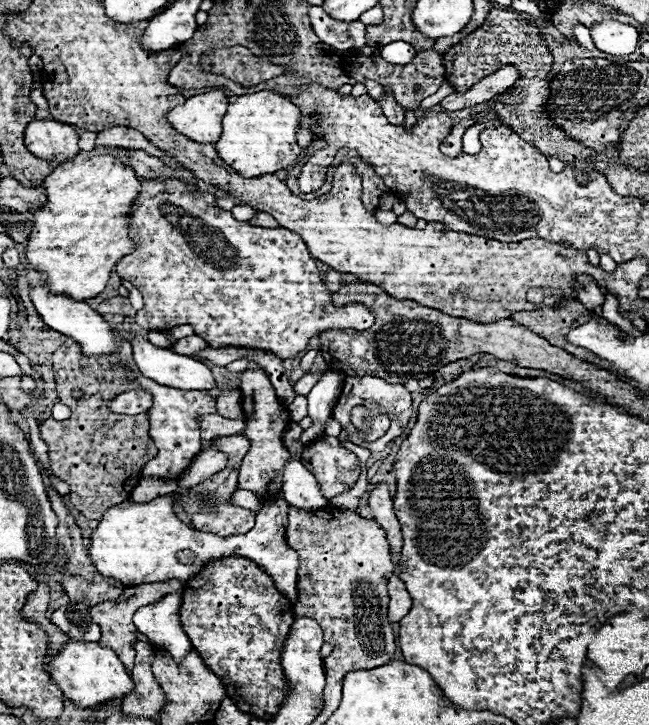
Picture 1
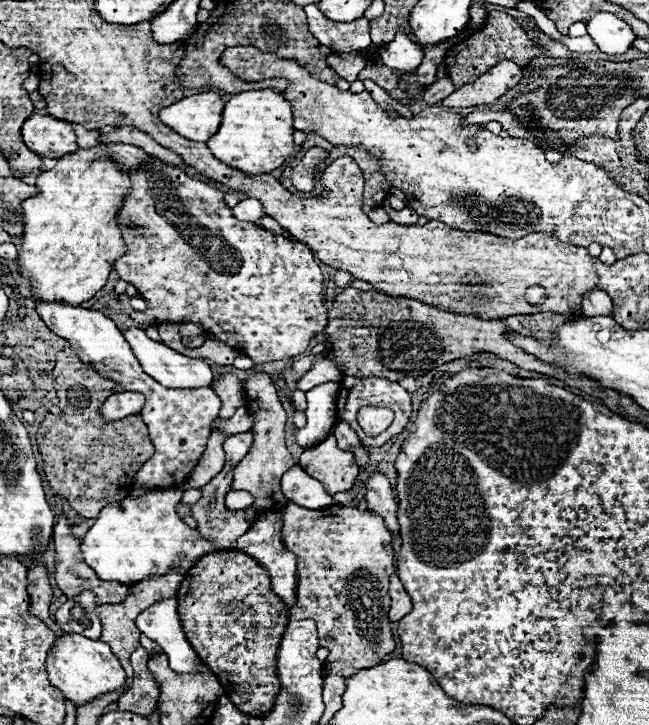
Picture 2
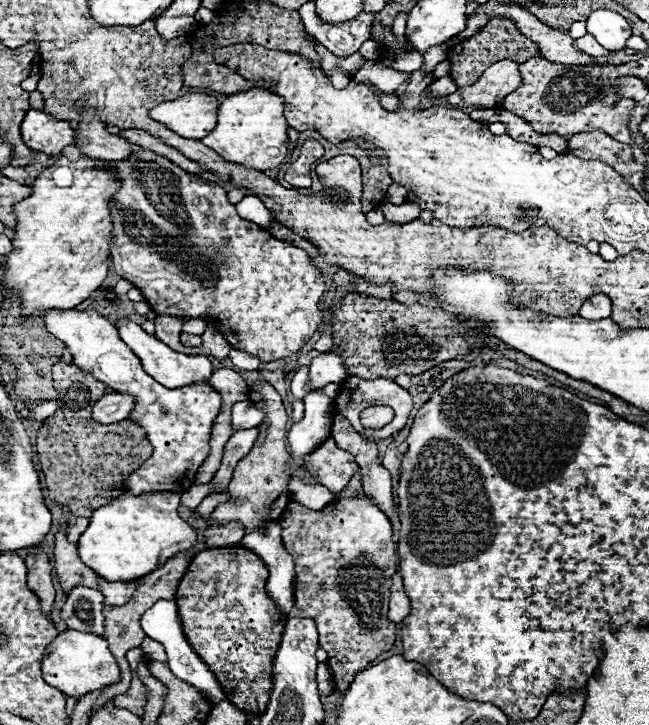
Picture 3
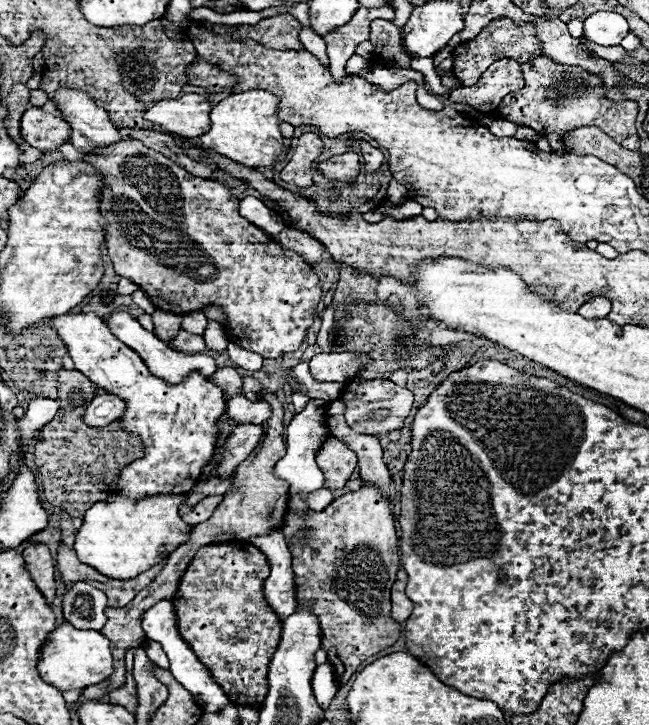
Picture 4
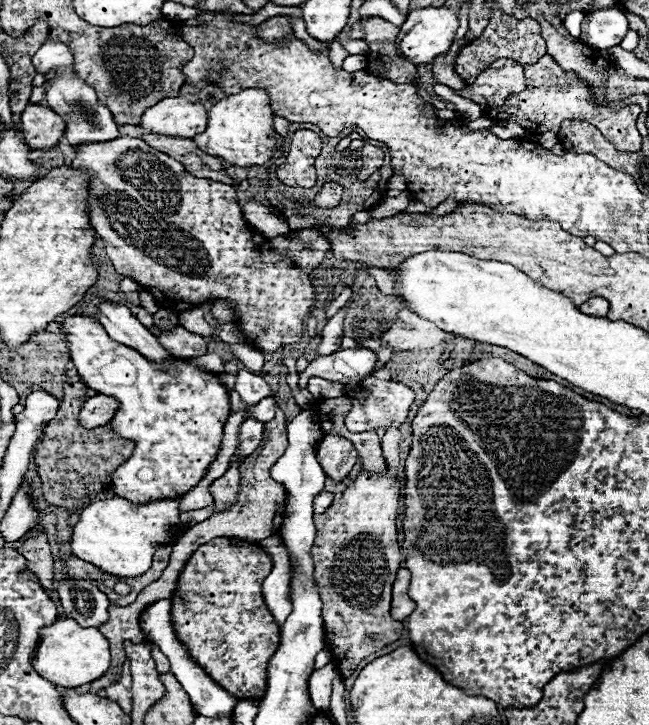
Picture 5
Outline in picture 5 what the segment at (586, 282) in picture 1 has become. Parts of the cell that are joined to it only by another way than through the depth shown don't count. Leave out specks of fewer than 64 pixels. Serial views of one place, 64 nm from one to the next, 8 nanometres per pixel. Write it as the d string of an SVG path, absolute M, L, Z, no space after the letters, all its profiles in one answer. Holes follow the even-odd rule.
M600 296L590 298L588 302L584 302L584 304L580 306L580 310L582 310L584 314L588 314L588 316L606 316L606 312L608 312L608 300L604 300L604 298L600 298Z

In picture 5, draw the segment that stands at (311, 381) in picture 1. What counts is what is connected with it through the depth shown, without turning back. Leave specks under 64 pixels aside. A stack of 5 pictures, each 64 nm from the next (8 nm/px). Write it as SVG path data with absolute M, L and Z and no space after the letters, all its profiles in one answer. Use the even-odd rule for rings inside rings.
M346 348L328 356L314 358L308 367L299 372L300 389L304 389L310 377L324 378L338 384L360 384L374 372L378 362L376 352L368 348Z

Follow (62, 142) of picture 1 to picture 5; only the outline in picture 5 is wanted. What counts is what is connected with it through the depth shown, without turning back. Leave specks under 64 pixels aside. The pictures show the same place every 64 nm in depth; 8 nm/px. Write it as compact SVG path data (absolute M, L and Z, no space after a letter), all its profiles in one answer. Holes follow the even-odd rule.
M28 104L20 116L22 134L32 150L56 146L64 136L64 120L48 106Z

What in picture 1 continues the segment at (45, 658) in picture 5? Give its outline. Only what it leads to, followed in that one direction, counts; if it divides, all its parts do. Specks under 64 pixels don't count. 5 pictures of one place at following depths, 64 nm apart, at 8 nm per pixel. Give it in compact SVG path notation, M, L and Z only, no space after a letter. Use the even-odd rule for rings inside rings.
M68 640L64 648L48 662L48 674L52 676L54 684L64 692L64 698L72 700L80 708L94 708L112 698L124 698L134 688L134 682L118 656L98 642Z

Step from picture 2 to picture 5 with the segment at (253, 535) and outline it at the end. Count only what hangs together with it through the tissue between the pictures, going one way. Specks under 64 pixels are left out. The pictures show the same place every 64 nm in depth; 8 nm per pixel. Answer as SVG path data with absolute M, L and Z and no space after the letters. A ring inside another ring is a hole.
M278 534L260 540L258 542L274 560L274 568L264 579L262 584L262 594L268 610L272 612L276 624L282 628L288 614L292 612L292 604L290 604L290 560L288 560L288 552L282 544L282 538Z

